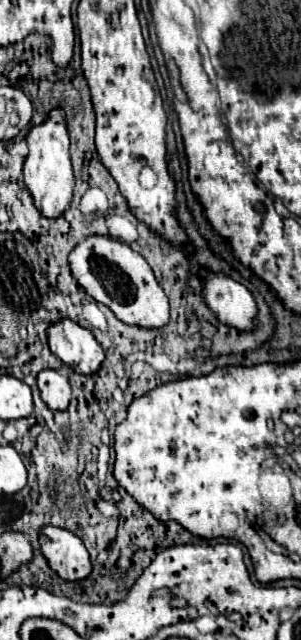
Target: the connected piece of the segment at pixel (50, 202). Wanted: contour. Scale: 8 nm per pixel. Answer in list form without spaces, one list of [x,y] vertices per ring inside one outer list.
[[[53,110],[51,116],[43,124],[35,126],[27,136],[29,154],[27,154],[25,166],[23,166],[25,184],[35,200],[35,206],[47,218],[57,218],[67,210],[67,206],[71,202],[73,186],[75,186],[71,160],[69,160],[69,136],[67,136],[63,116],[65,116],[63,110]]]

